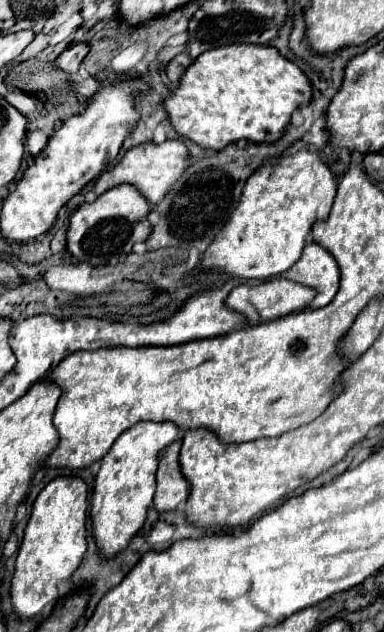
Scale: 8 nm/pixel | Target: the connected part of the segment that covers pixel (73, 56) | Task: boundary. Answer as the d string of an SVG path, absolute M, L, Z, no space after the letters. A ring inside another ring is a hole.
M74 43L74 47L68 47L66 51L62 51L56 59L56 67L66 71L66 73L74 73L78 71L82 59L88 53L88 45L86 43Z

